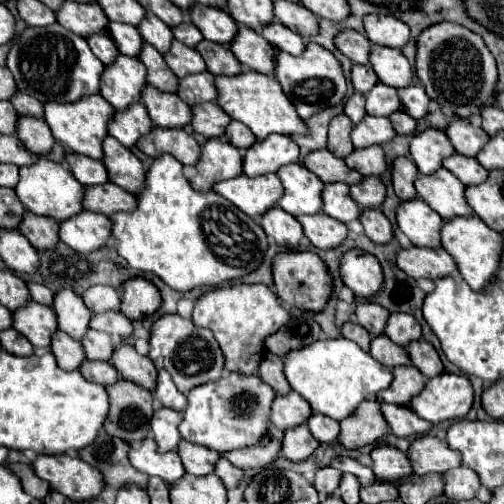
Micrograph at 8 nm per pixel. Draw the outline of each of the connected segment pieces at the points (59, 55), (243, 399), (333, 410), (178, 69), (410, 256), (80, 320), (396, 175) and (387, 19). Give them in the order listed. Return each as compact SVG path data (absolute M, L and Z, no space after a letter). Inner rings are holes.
M60 24L46 28L26 28L12 40L6 64L18 84L18 90L38 98L40 102L68 104L92 94L100 94L104 64L92 54L84 38L72 34Z
M228 372L218 382L208 382L188 392L188 408L182 414L180 434L184 440L216 450L218 454L256 446L268 434L274 398L276 392L260 376Z
M346 338L318 340L310 346L294 350L284 358L284 374L294 392L302 394L314 412L326 414L334 420L350 418L360 402L368 400L370 394L378 394L392 384L392 370L376 362L368 352L360 350L354 342Z
M178 40L172 42L170 52L164 54L164 60L178 78L184 78L188 74L196 74L196 72L206 70L206 62L200 58L200 54L196 50L192 50L192 48L184 46Z
M406 248L396 256L400 270L404 270L412 278L428 278L440 280L456 272L456 262L452 262L450 254L444 248Z
M62 290L54 296L54 312L58 316L58 328L70 334L74 340L82 340L90 328L92 312L84 306L82 296L72 290Z
M396 158L394 160L392 184L394 184L394 192L400 200L416 198L416 188L414 188L416 176L418 176L416 164L410 158Z
M368 14L364 18L364 30L372 44L402 50L410 40L410 30L404 22L384 14Z

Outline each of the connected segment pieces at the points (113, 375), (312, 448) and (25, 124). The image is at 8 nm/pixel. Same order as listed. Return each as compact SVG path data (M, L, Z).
M86 360L80 366L80 372L88 382L94 382L94 384L112 386L112 382L118 382L118 372L110 362L90 362L90 360Z
M298 426L292 430L286 430L282 440L282 456L286 456L292 462L302 462L310 458L318 450L320 442L308 434L308 426Z
M20 116L16 136L22 140L22 144L24 144L30 152L34 152L34 154L38 154L38 156L48 156L48 154L52 152L54 136L52 136L50 126L48 126L44 120Z

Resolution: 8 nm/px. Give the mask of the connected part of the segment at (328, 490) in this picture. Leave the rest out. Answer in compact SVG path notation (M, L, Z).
M330 466L320 468L320 470L316 472L314 488L318 490L318 494L320 494L322 498L332 496L332 494L336 494L336 490L338 490L338 486L340 486L340 478L342 478L342 472L340 472L340 470L330 468Z

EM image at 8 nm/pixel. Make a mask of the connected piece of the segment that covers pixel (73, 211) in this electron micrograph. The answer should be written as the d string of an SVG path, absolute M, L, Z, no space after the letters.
M40 158L40 162L20 168L20 182L16 186L18 198L24 202L24 206L30 212L40 214L40 216L50 216L58 222L64 222L84 210L84 206L82 206L84 190L86 188L80 182L76 182L74 174L68 168L64 168L62 164L56 164L48 158Z

